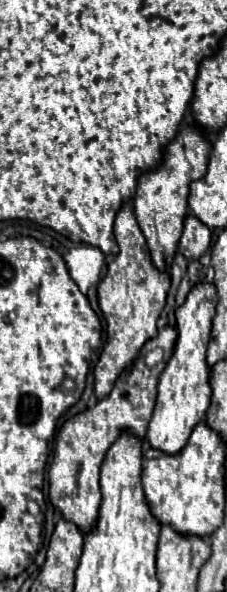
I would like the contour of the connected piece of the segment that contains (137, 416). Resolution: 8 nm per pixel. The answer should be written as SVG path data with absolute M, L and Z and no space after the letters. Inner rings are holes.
M169 326L161 328L155 338L147 340L145 346L139 350L135 362L121 372L121 376L115 382L115 388L109 396L99 400L95 406L85 408L83 412L71 416L65 420L57 434L57 446L53 454L53 462L49 466L49 498L53 506L63 514L63 518L75 522L81 532L89 532L93 528L93 522L97 520L97 510L101 502L101 490L99 490L99 468L105 458L107 448L119 438L121 430L129 430L137 434L139 438L145 438L147 424L153 416L155 398L157 398L157 382L159 376L171 358L173 346L177 340L177 332ZM153 348L163 350L161 362L155 366L145 364L147 352Z

